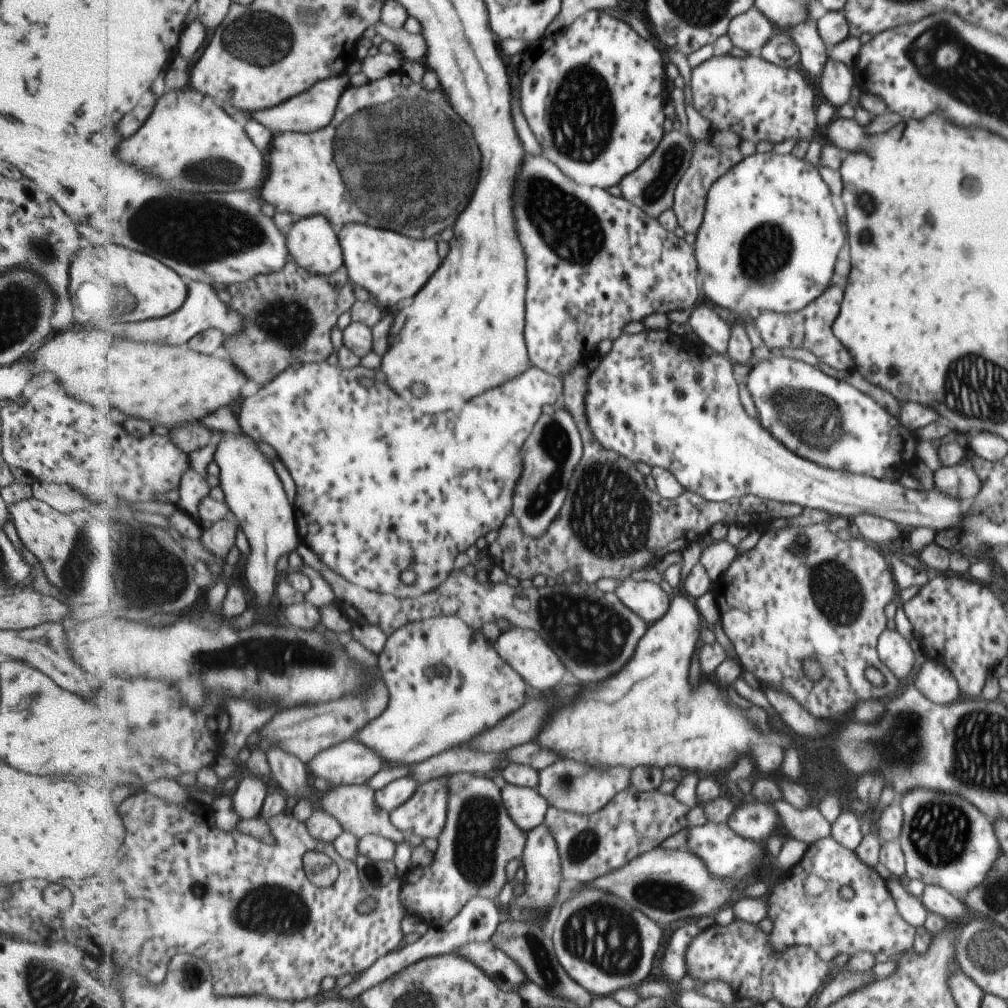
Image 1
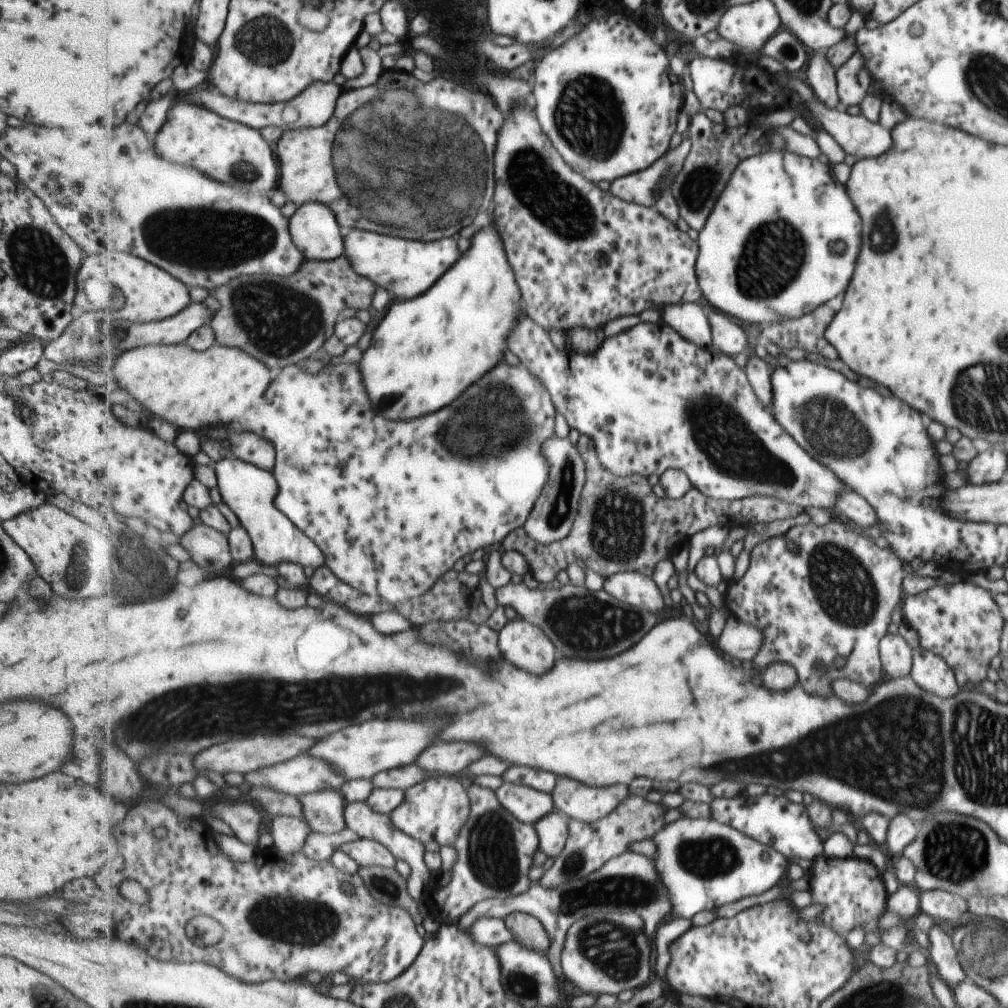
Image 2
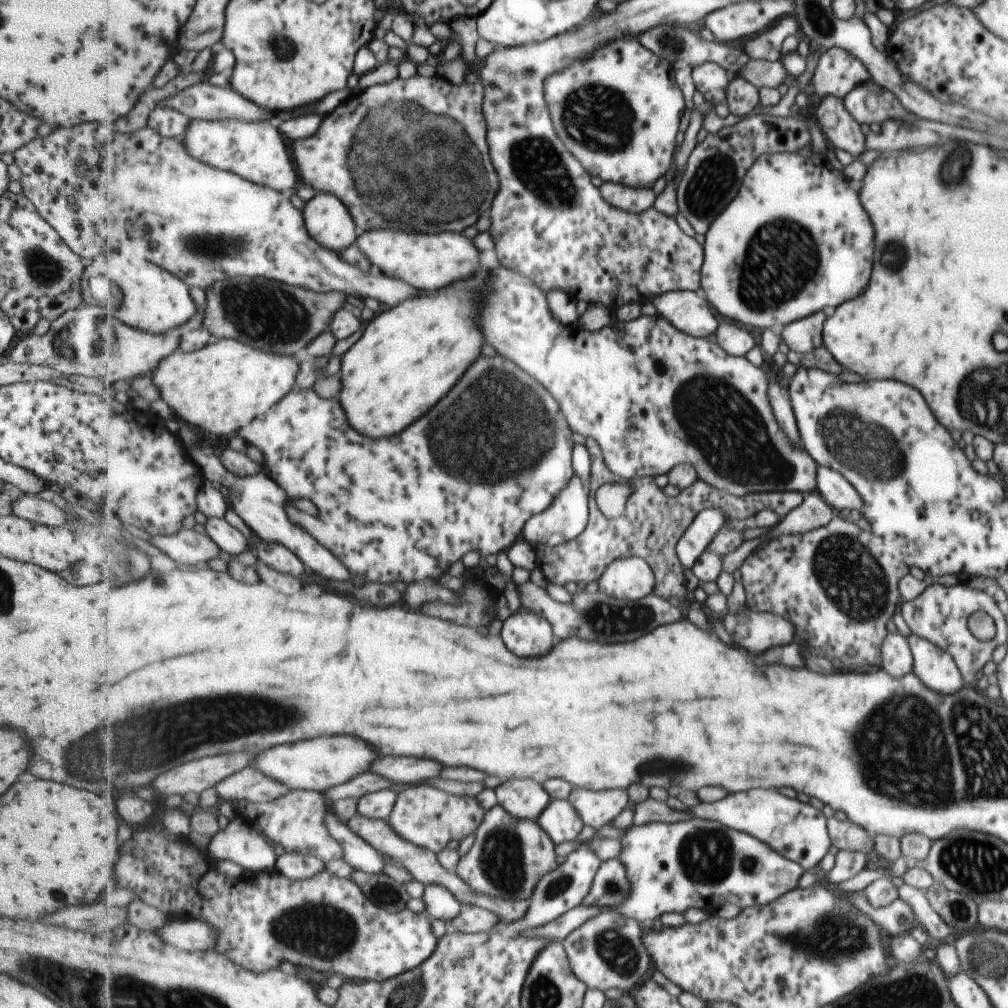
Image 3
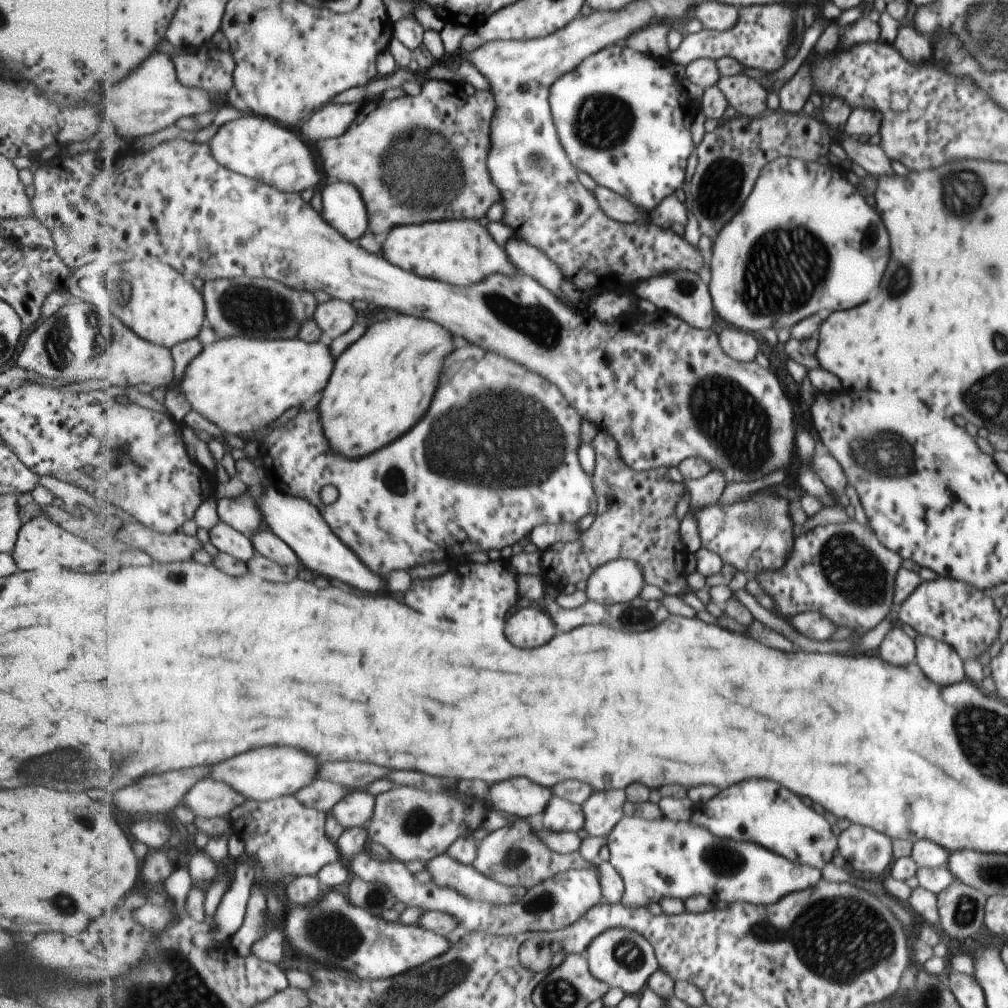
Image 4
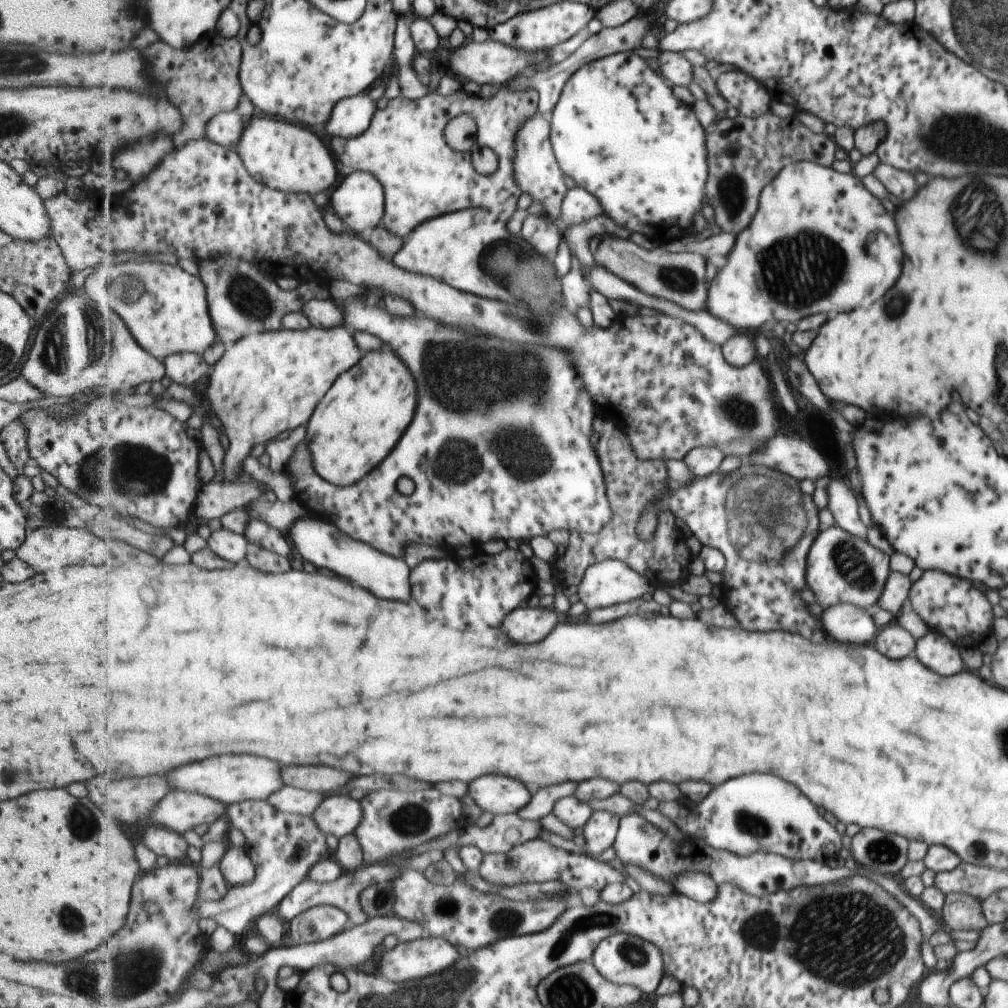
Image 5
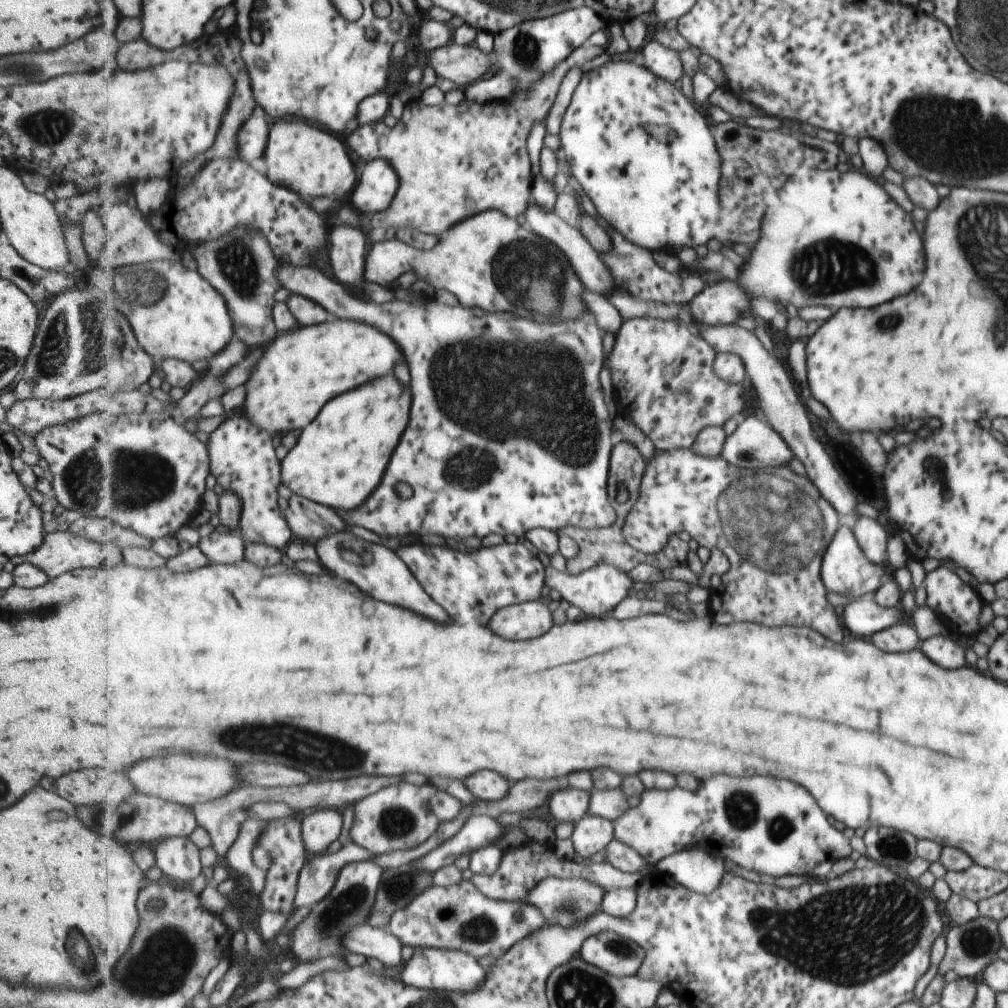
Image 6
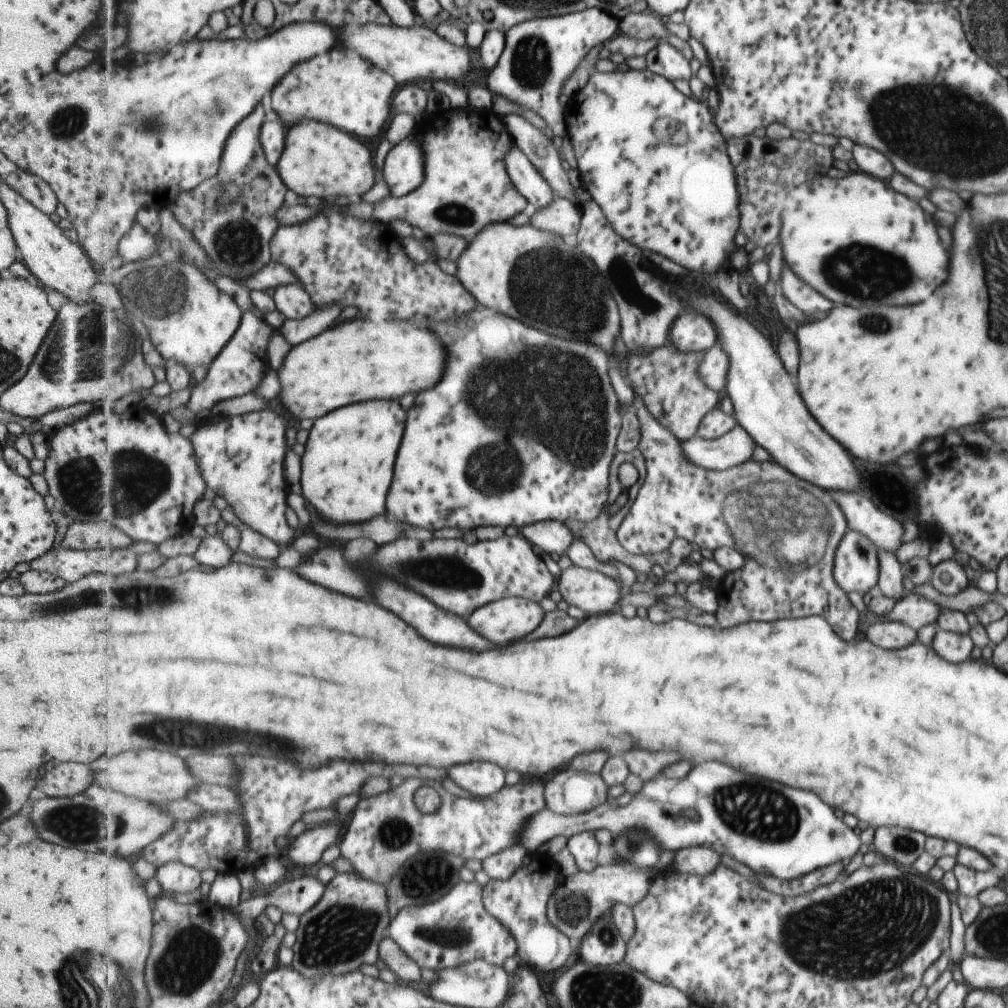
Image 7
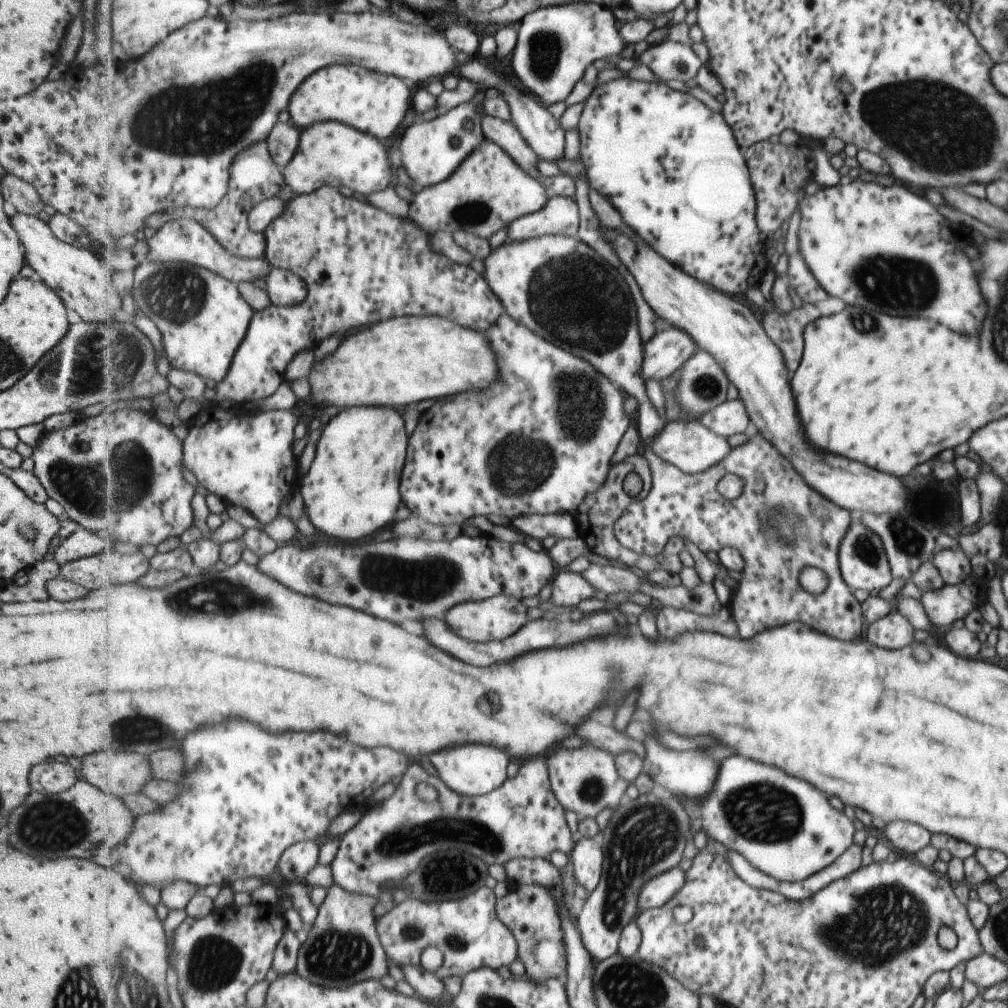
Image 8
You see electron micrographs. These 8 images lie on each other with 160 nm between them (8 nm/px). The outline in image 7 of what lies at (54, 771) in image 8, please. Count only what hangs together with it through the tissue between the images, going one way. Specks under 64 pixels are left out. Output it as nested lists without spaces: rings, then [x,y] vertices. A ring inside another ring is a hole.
[[[61,764],[37,780],[37,790],[46,797],[72,797],[93,784],[91,770],[85,764]]]

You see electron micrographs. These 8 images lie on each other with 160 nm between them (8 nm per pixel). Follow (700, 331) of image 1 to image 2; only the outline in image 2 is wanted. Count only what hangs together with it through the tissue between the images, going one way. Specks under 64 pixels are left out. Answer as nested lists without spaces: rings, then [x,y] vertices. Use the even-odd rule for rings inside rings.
[[[707,310],[707,314],[712,324],[712,333],[715,338],[714,349],[722,351],[730,357],[739,356],[747,348],[747,334],[739,326],[739,322],[733,322],[731,315],[717,312],[717,310]]]

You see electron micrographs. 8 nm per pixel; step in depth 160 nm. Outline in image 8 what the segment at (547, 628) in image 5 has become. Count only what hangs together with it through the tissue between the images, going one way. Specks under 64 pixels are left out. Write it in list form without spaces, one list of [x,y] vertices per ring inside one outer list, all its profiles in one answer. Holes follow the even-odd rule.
[[[499,595],[487,600],[455,605],[445,618],[449,620],[449,626],[457,634],[463,634],[463,638],[475,642],[491,642],[491,640],[505,640],[518,633],[528,623],[529,610],[522,599],[513,595]]]

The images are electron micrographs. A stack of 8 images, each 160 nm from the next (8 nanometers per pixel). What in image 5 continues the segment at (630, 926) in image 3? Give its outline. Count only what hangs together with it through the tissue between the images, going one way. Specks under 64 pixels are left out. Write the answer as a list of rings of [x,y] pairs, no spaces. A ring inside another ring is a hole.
[[[615,933],[605,937],[592,953],[591,960],[598,971],[611,982],[636,986],[645,994],[658,993],[657,986],[661,984],[661,978],[666,973],[661,949],[655,943],[627,933]]]

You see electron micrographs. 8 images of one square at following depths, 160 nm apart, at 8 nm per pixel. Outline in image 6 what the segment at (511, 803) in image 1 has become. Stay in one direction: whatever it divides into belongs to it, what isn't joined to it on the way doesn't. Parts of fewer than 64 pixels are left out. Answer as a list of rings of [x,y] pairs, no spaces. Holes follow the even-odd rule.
[[[483,770],[465,780],[467,789],[481,801],[502,801],[510,792],[511,784],[497,772]]]

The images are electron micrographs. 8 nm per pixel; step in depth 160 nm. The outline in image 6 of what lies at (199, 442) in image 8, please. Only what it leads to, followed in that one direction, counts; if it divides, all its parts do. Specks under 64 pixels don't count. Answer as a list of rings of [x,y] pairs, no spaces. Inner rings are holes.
[[[236,412],[230,413],[209,440],[212,474],[223,490],[237,493],[242,500],[239,535],[247,542],[265,543],[279,550],[287,548],[295,536],[277,502],[277,488],[282,484],[282,462],[275,454],[271,434],[261,432]]]

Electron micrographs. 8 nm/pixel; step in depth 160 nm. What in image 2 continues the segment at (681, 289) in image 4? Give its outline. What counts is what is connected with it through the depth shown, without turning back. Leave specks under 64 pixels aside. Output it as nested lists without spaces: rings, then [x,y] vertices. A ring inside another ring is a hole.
[[[704,304],[669,305],[663,308],[660,314],[661,320],[678,330],[678,333],[689,342],[700,347],[714,348],[712,324]]]

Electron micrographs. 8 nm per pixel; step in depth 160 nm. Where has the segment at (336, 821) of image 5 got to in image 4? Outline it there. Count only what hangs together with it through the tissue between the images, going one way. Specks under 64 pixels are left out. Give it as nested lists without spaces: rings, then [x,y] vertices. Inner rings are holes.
[[[367,790],[351,791],[331,810],[346,828],[368,826],[374,817],[376,796]]]

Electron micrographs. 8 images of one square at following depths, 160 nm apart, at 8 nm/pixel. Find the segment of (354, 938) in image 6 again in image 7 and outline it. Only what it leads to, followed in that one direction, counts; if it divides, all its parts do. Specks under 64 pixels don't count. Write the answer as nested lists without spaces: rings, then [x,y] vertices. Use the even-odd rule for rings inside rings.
[[[387,934],[379,945],[380,960],[405,983],[427,979],[428,974]]]

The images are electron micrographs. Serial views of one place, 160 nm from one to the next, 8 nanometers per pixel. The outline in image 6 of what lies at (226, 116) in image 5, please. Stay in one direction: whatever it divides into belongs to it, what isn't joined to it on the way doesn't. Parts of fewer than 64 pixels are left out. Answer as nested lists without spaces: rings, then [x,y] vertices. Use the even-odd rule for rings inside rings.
[[[250,116],[246,124],[239,128],[237,137],[240,158],[249,161],[261,174],[266,176],[264,152],[269,138],[269,122],[265,118]]]

